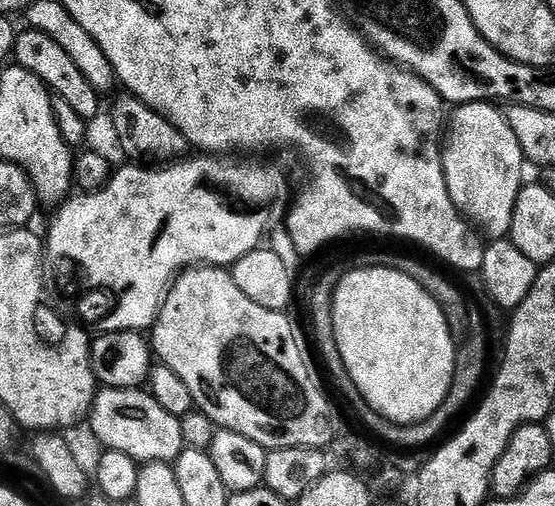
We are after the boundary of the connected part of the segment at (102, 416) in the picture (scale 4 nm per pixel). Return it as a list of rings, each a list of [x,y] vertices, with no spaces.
[[[102,387],[95,394],[94,405],[88,412],[88,426],[107,451],[128,453],[139,465],[143,463],[169,463],[182,454],[181,418],[160,409],[153,395],[146,389],[116,389]]]

